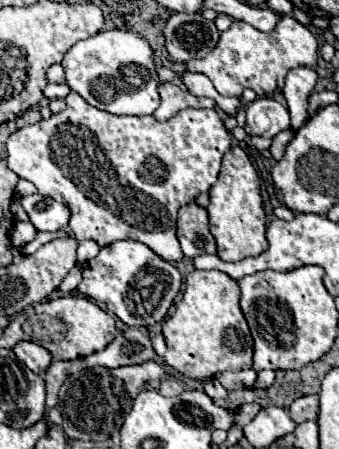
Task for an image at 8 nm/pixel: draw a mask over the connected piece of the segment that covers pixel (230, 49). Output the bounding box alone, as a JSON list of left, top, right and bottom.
[187,17,317,97]

